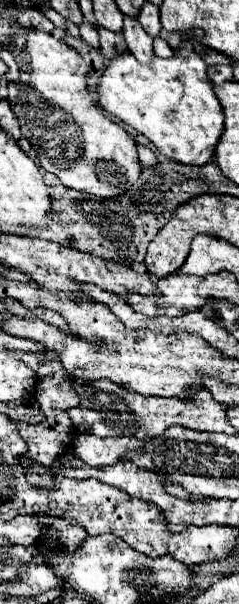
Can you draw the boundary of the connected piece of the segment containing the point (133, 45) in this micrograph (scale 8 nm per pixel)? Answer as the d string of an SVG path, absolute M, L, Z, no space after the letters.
M125 18L123 36L127 40L127 48L139 62L147 64L153 58L153 38L149 38L145 30L141 30L141 24L137 22L137 18Z

